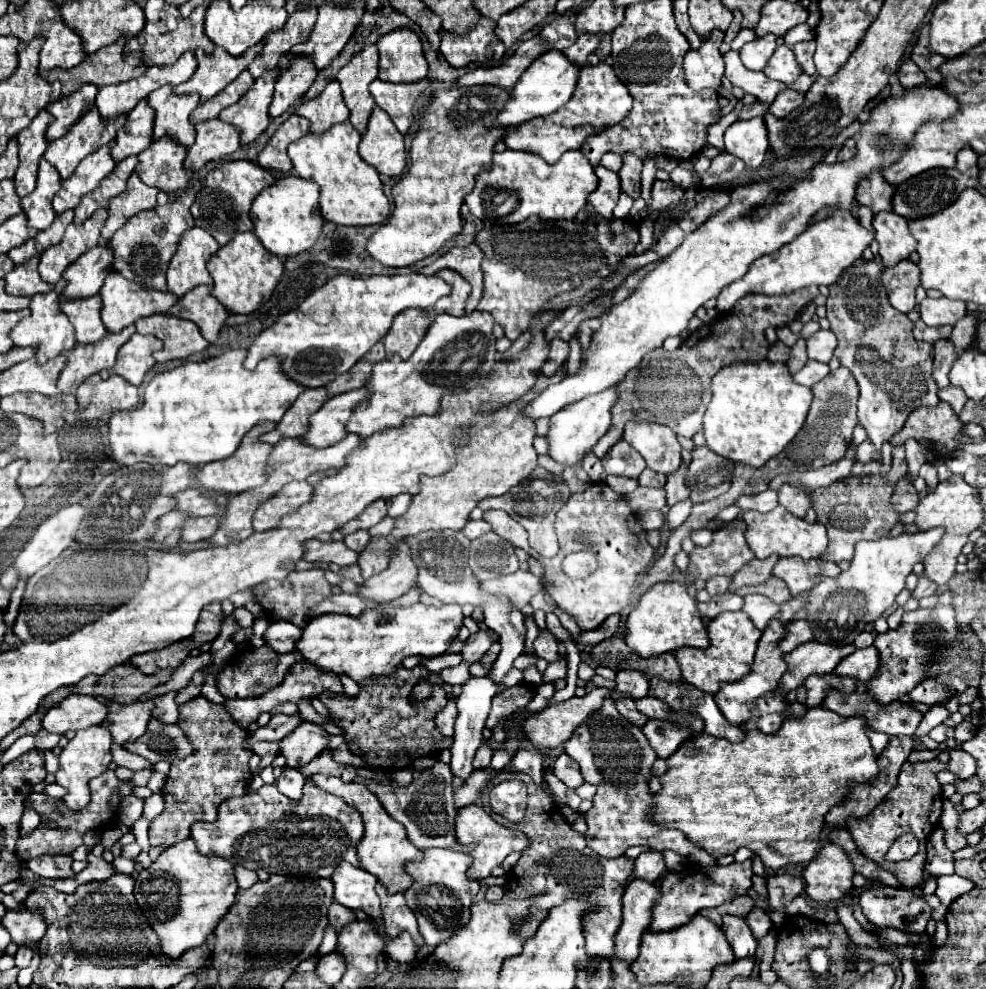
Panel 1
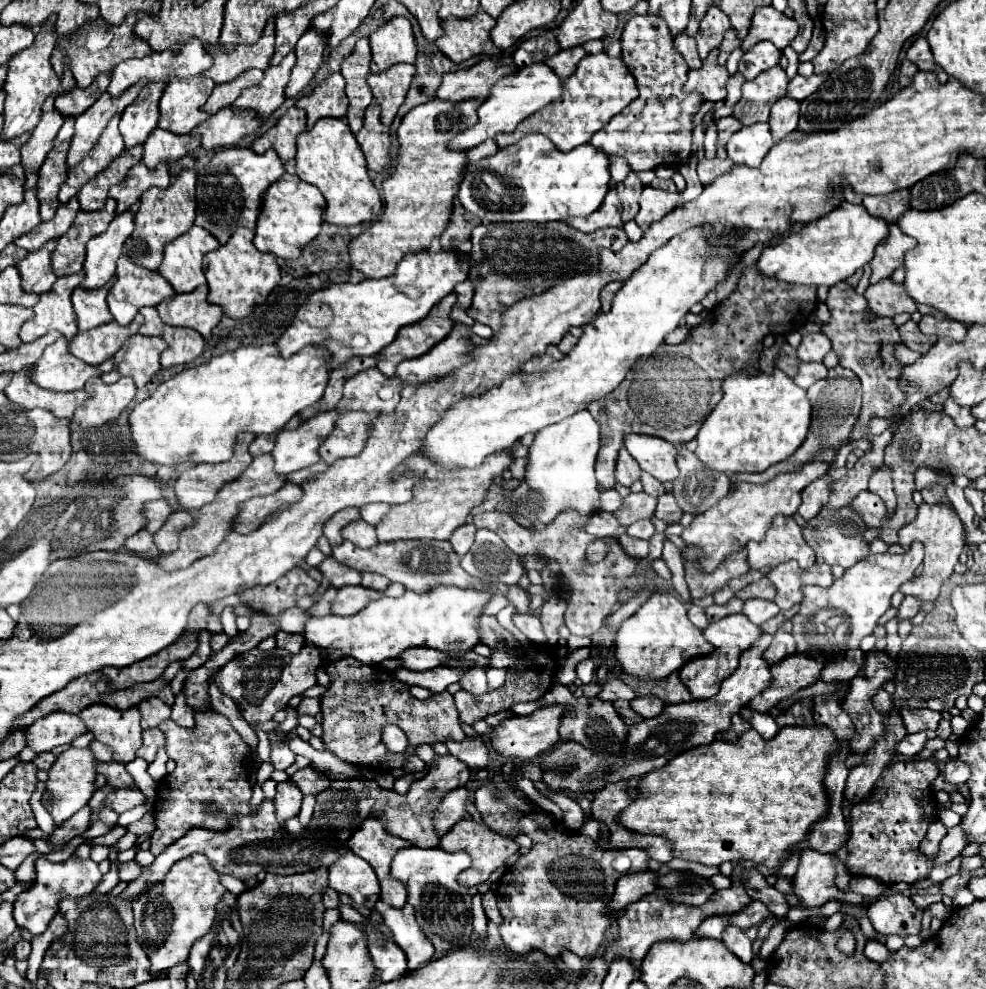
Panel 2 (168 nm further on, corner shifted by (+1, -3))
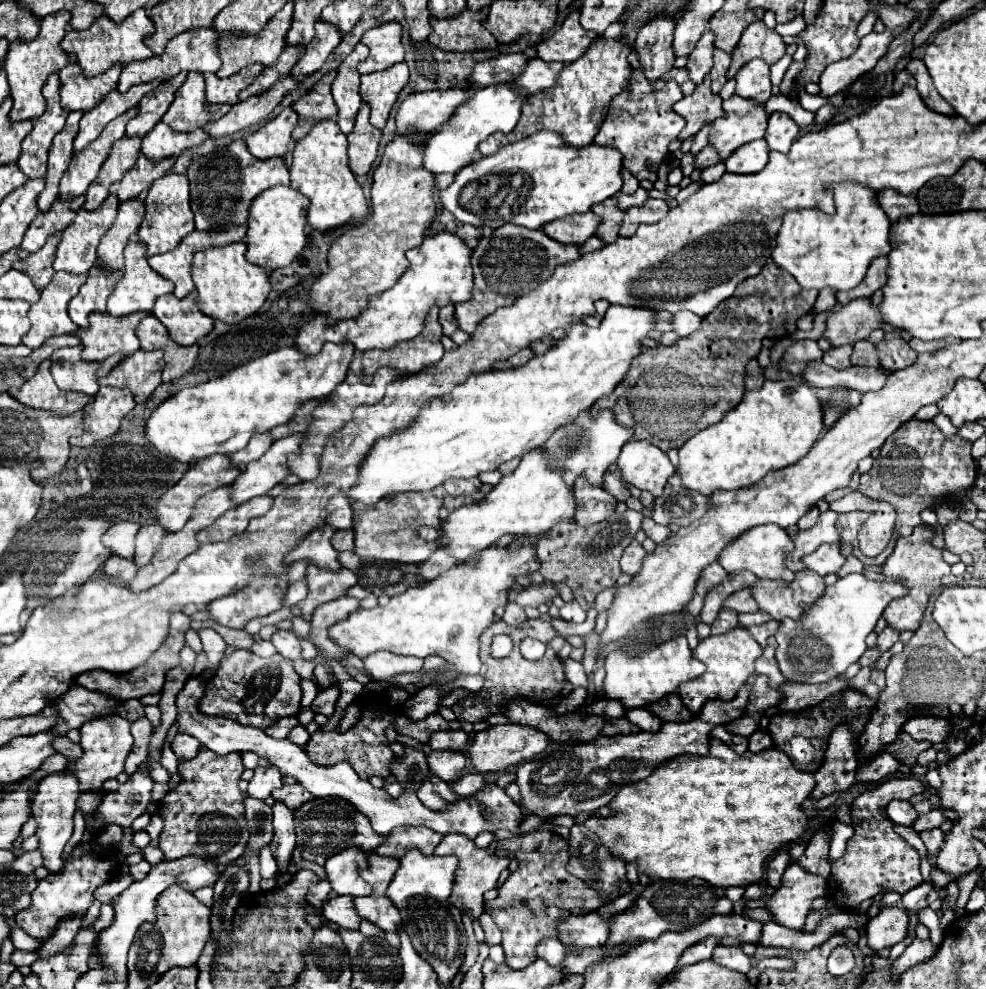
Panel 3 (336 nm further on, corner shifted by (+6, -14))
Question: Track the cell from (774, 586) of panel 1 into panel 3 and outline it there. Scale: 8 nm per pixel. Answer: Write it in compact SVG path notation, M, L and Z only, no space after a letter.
M744 588L744 590L736 592L736 594L732 594L724 602L724 608L730 608L730 610L734 610L738 614L740 612L756 612L756 610L760 610L754 596L752 596L752 588Z

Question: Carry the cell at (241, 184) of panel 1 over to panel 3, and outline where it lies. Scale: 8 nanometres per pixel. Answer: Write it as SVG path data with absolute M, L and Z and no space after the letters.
M236 140L228 148L222 148L218 152L196 158L194 164L188 168L188 180L196 230L204 232L222 232L246 224L250 204L260 192L278 184L290 184L284 160L256 160L254 156L250 156L242 140Z

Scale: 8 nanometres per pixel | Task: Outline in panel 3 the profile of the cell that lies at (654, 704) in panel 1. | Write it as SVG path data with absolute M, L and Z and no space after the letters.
M630 708L626 712L626 718L636 724L638 728L642 730L648 730L648 732L656 732L660 726L662 726L662 720L654 714L650 714L646 708Z

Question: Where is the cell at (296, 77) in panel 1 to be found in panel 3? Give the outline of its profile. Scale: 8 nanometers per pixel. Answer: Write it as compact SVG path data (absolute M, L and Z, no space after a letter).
M316 22L316 36L306 46L304 56L292 68L292 78L302 82L304 78L308 78L316 70L320 70L324 66L324 62L328 60L328 56L332 54L332 50L340 44L340 40L342 40L342 36L340 36L340 32L336 32L336 28L332 28L332 24Z

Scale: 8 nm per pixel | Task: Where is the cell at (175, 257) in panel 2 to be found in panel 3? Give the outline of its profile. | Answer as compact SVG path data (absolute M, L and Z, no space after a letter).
M236 228L236 232L190 232L174 250L156 254L148 258L148 264L154 272L174 284L176 298L184 298L194 290L192 282L192 260L196 252L216 246L228 246L244 238L246 228Z

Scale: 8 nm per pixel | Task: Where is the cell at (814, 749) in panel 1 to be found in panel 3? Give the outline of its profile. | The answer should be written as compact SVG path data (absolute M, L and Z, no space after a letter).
M712 738L708 756L676 756L652 772L644 784L640 780L628 786L624 786L616 800L612 800L610 810L614 814L610 818L590 816L584 822L594 834L598 834L602 844L614 856L626 862L636 862L638 870L648 876L656 876L660 880L686 880L696 876L726 888L762 882L766 858L782 846L802 838L808 828L808 816L802 802L814 790L814 776L810 772L796 770L792 760L776 746L758 754L736 754L732 746Z

